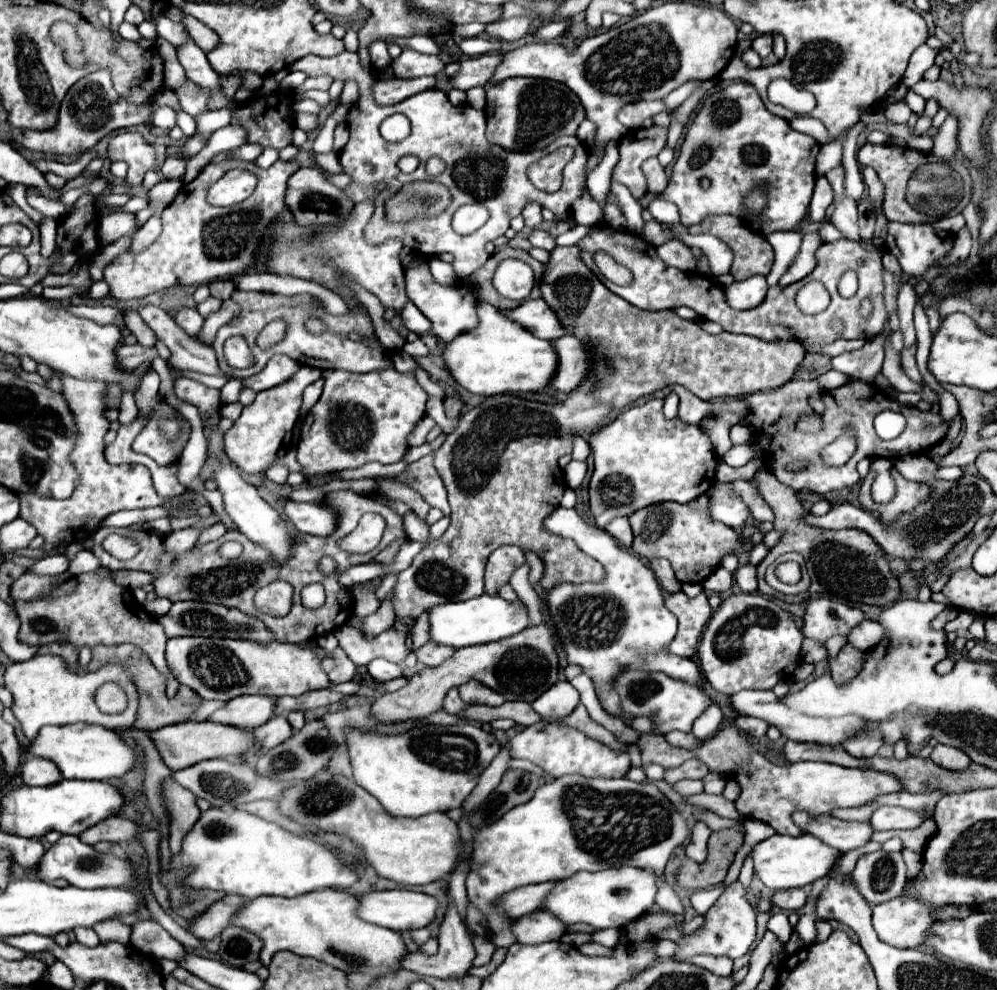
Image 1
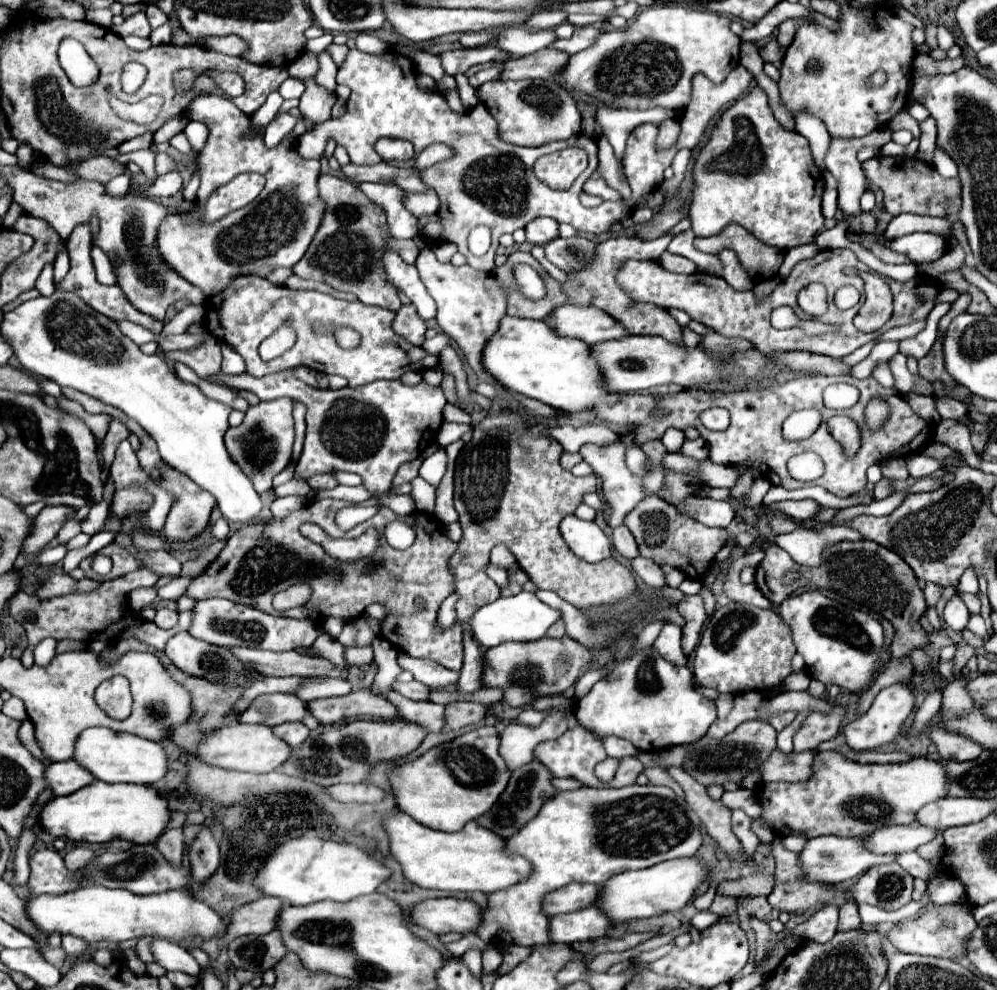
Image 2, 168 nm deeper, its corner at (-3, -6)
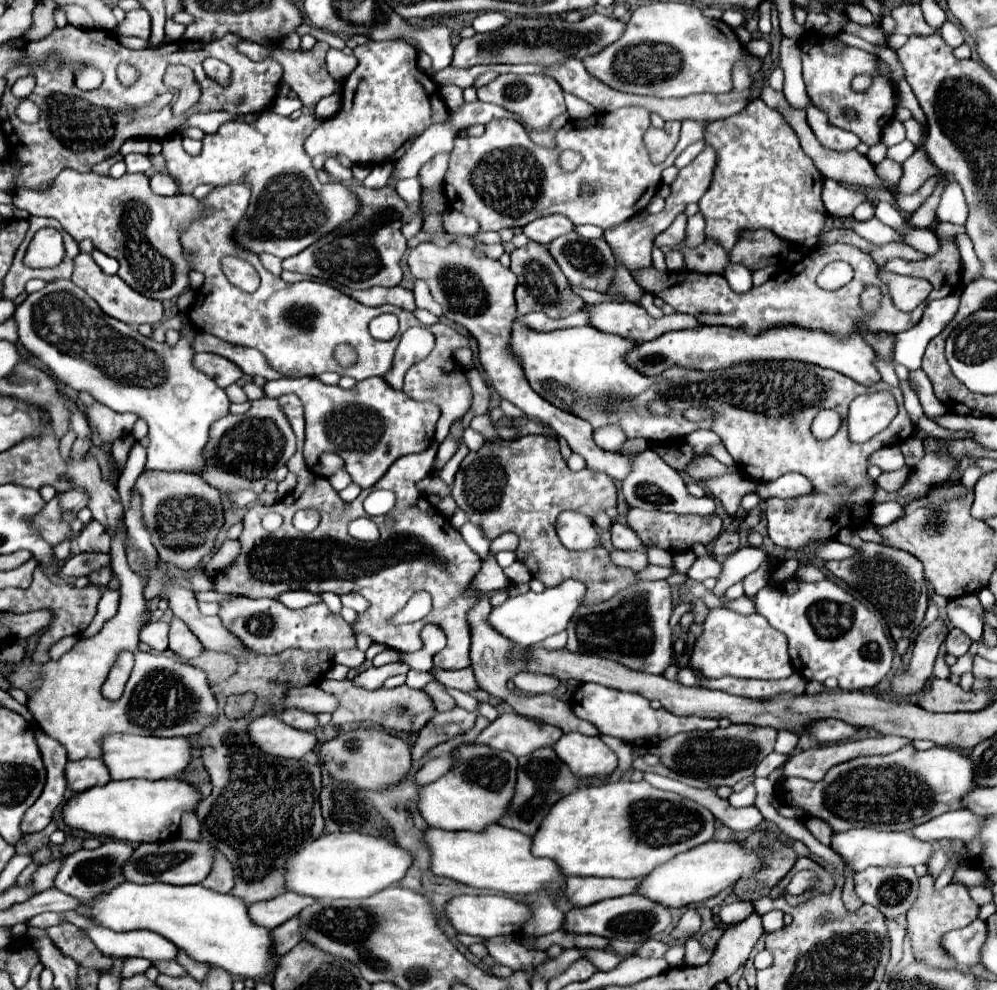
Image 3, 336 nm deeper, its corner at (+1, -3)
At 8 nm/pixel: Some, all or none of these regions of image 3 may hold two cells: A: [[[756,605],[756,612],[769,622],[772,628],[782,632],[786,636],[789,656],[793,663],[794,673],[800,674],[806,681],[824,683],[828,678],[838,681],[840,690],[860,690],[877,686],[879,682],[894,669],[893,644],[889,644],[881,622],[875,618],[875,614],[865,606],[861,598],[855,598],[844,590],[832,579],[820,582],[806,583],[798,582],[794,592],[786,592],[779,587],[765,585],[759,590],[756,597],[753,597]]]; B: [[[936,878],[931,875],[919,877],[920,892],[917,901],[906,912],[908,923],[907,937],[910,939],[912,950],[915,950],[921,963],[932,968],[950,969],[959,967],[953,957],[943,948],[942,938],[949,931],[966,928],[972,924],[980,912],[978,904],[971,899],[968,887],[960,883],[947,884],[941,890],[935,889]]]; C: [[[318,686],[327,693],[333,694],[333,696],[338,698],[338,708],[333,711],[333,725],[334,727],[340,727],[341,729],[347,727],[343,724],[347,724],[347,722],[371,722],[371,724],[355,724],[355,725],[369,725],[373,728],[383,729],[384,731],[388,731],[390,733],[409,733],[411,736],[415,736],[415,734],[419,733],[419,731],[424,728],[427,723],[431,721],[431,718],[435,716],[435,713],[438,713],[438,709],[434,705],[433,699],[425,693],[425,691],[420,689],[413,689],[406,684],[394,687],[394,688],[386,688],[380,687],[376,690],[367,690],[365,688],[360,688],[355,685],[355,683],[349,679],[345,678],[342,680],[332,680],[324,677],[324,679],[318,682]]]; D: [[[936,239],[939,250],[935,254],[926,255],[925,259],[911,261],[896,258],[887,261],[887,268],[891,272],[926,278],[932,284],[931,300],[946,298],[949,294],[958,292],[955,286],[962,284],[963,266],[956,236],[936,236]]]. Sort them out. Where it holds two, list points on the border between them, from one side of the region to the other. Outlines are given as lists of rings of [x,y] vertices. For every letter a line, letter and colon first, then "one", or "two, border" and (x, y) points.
A: one
B: one
C: one
D: one

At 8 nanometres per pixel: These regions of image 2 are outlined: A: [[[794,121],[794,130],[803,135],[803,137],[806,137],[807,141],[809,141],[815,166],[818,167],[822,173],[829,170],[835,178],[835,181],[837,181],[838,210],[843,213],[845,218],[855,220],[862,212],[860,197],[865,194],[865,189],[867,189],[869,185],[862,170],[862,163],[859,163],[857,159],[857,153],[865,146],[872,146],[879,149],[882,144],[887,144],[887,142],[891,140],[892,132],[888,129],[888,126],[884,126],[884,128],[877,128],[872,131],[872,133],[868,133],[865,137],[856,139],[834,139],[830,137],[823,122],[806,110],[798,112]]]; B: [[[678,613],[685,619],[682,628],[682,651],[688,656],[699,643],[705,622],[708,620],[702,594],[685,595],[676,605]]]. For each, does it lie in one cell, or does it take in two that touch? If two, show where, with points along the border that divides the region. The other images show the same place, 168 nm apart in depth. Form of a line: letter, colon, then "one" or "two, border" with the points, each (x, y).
A: two, border (832, 138), (824, 157), (826, 169)
B: one

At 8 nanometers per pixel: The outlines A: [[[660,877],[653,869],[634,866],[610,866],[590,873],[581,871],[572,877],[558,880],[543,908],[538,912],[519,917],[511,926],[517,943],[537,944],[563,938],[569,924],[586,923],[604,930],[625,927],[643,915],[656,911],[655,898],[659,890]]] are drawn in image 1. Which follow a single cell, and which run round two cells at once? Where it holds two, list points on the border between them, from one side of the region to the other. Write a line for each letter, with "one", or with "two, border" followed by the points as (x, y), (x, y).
A: two, border (543, 908), (553, 912), (568, 924)

